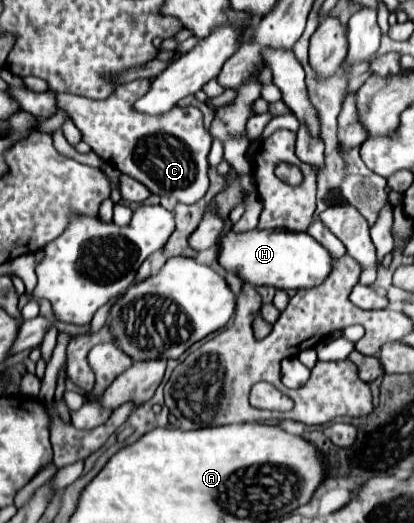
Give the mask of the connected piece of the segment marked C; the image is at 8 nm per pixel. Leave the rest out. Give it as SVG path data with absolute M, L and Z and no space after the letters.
M150 80L122 84L104 100L88 100L72 94L56 94L56 108L66 112L91 148L102 148L120 172L142 182L156 196L174 196L182 204L198 202L208 190L208 152L212 136L202 124L202 112L196 106L172 108L160 116L144 116L132 104L148 92Z

